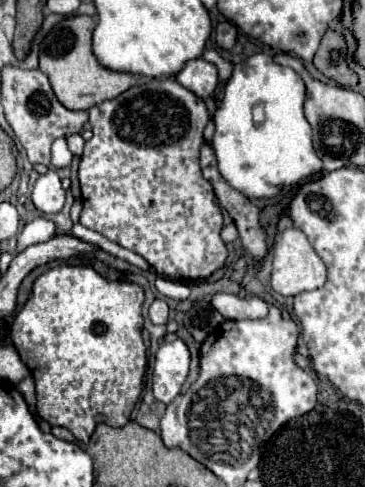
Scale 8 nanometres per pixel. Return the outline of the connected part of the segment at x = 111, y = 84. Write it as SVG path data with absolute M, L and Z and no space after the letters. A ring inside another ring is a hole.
M71 16L53 26L39 50L39 70L47 74L57 100L69 110L89 110L105 100L113 100L135 84L133 74L103 68L91 52L91 34L95 22L91 16Z

